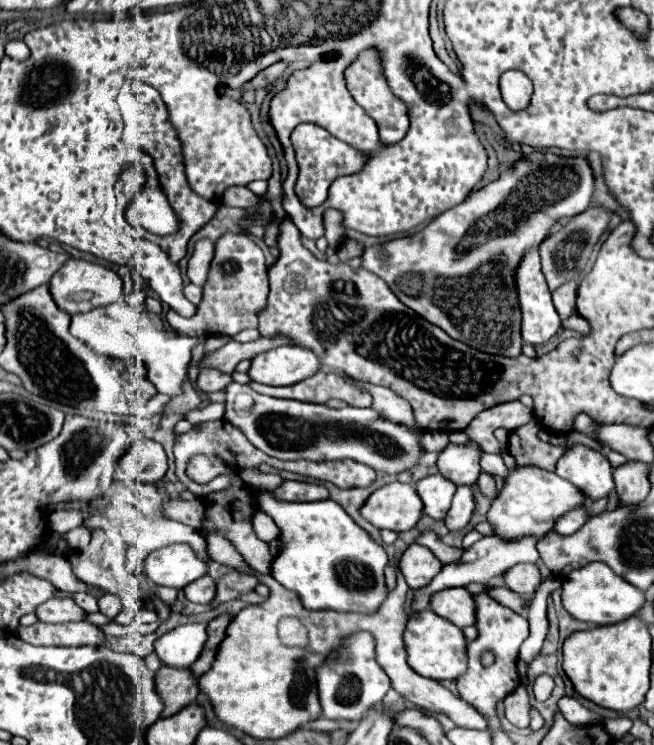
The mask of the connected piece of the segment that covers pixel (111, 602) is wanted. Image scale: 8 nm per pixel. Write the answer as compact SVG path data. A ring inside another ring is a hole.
M106 593L98 599L98 605L100 605L100 611L106 613L108 617L116 617L116 613L122 611L122 601L118 597L112 597Z

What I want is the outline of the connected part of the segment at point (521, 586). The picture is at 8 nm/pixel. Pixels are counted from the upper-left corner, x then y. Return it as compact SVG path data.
M524 563L524 565L514 565L504 573L504 583L510 591L514 593L524 593L526 597L532 597L534 591L538 589L542 581L542 575L536 565Z

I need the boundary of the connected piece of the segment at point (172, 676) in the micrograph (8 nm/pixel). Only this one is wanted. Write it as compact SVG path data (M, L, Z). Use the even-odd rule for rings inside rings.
M160 667L156 677L156 693L164 701L162 717L172 717L180 709L194 703L198 695L198 679L188 669Z

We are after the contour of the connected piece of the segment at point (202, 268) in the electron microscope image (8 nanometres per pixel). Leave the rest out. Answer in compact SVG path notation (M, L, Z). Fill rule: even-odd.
M207 238L196 241L192 257L188 261L188 279L194 285L202 285L206 281L212 257L214 257L214 243Z

